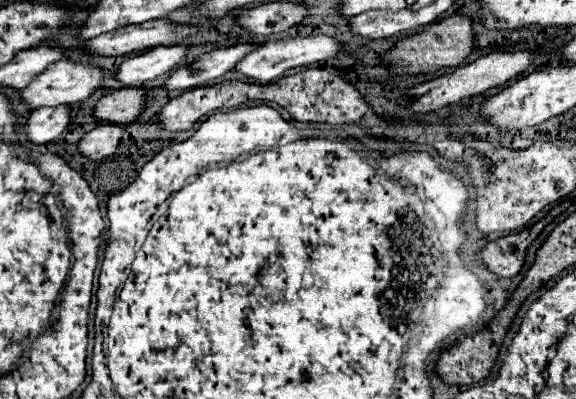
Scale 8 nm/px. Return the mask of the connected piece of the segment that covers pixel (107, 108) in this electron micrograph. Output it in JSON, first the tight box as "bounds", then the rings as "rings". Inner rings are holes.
{"bounds":[92,88,144,124],"rings":[[[120,88],[98,100],[92,116],[100,122],[130,124],[144,110],[144,90],[142,88]]]}

